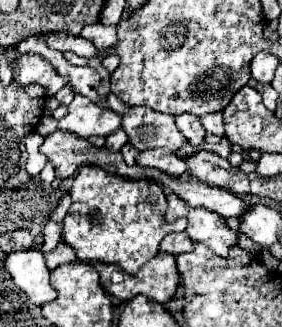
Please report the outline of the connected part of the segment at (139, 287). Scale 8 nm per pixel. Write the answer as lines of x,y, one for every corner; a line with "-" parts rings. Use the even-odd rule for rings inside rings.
156,254
138,274
124,278
122,284
116,284
110,292
120,300
130,300
138,294
148,296
150,300
164,304
168,302
176,288
180,276
176,270
176,260
172,254

